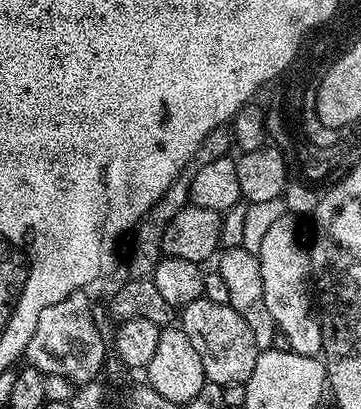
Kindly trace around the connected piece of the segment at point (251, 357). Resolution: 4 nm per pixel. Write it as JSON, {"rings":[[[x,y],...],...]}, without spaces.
{"rings":[[[206,298],[189,302],[187,308],[182,309],[181,327],[185,334],[189,334],[189,342],[193,342],[201,357],[201,366],[205,366],[208,381],[219,385],[244,384],[253,374],[253,368],[261,349],[257,342],[253,342],[253,330],[245,323],[245,318],[237,314],[237,310],[230,304],[213,302]]]}

